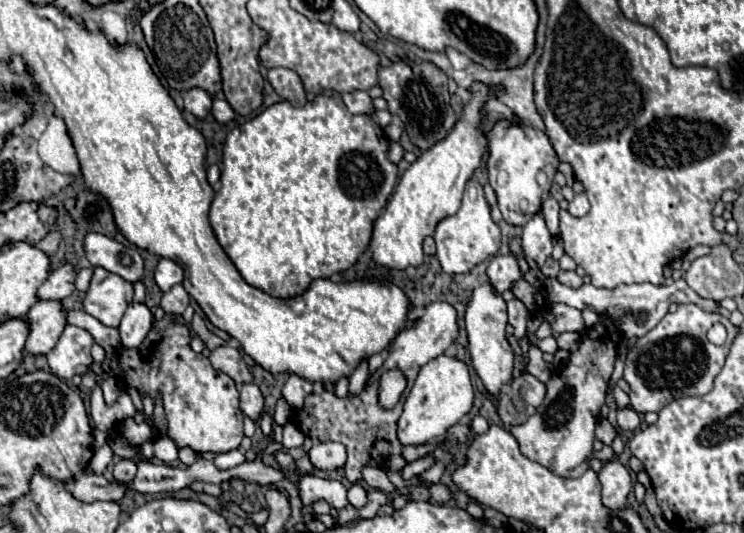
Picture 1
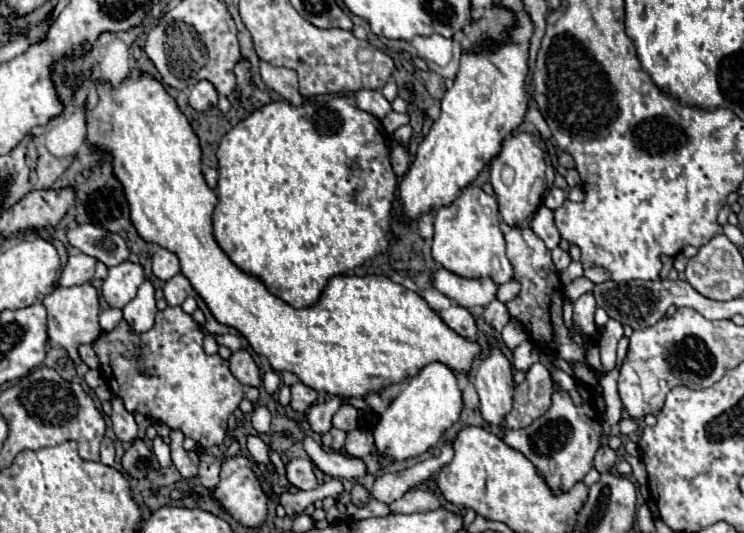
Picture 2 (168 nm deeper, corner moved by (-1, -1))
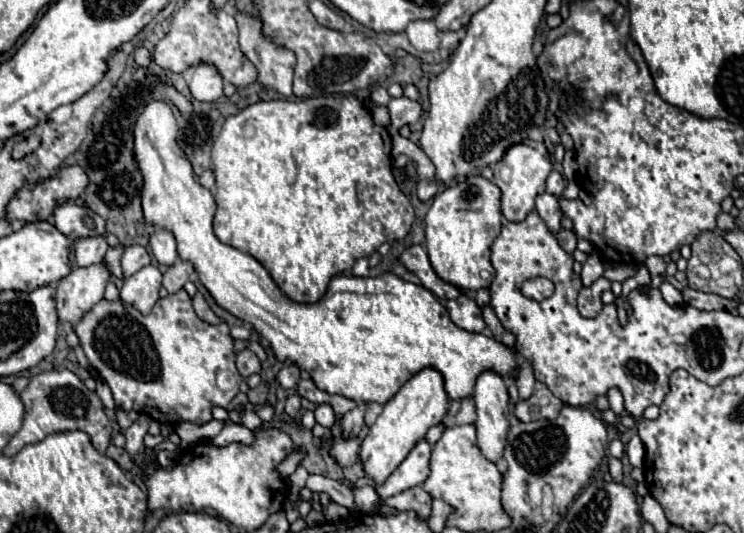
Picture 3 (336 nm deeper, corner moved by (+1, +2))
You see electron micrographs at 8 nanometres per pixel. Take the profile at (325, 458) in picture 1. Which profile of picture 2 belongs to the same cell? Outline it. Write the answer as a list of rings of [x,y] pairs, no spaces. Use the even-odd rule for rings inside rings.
[[[331,429],[329,433],[323,435],[323,445],[331,447],[333,451],[341,451],[345,447],[345,437],[347,433],[345,431],[339,431],[339,429]]]

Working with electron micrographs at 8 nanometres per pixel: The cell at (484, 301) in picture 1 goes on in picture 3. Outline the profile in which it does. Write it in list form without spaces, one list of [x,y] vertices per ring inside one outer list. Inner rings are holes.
[[[493,370],[481,372],[473,398],[477,404],[477,444],[485,458],[499,462],[509,430],[509,394],[503,378]]]

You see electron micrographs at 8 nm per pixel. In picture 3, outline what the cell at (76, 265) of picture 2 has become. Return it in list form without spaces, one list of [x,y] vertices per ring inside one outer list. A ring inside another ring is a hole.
[[[103,236],[97,238],[85,238],[85,240],[77,240],[75,242],[75,266],[77,268],[85,268],[85,266],[93,266],[99,264],[107,252],[107,242]]]

